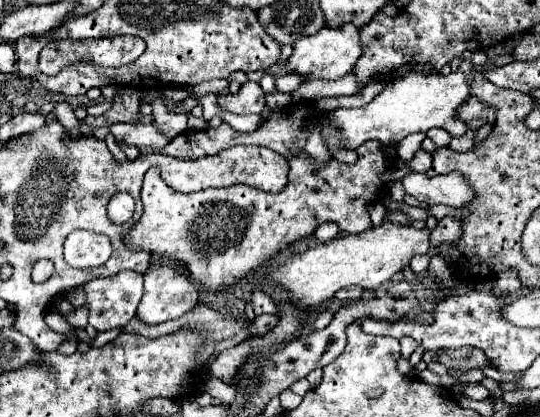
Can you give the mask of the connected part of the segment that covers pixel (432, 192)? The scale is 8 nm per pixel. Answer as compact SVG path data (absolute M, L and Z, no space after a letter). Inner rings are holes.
M459 171L437 177L427 177L425 173L411 173L403 177L401 183L405 187L405 193L419 199L423 205L441 203L449 207L465 207L477 195Z

